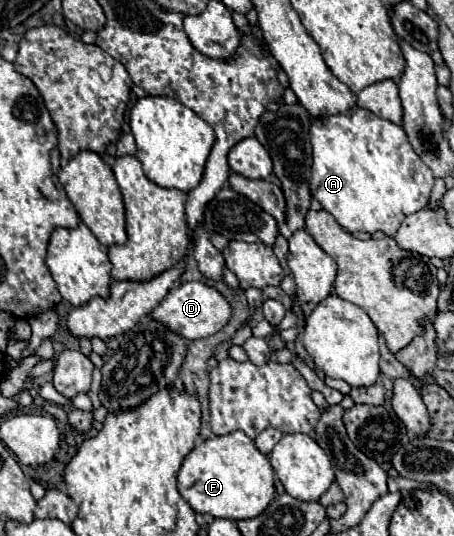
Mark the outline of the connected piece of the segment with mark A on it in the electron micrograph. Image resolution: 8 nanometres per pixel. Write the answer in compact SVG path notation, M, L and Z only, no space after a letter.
M352 107L350 113L312 119L310 141L310 193L344 231L382 231L394 237L404 217L428 203L434 185L432 171L408 145L408 137L400 125L392 125L366 109Z

